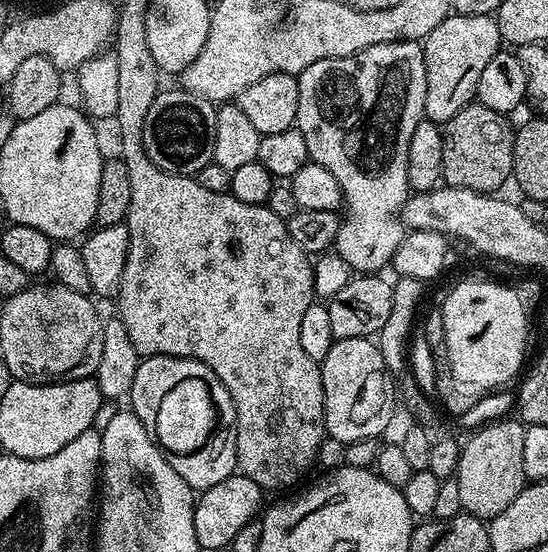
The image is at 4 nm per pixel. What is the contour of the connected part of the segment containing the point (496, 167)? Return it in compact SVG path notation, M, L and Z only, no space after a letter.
M479 102L467 104L454 118L450 118L443 125L442 166L443 183L449 188L465 188L485 194L496 194L504 183L509 183L512 176L512 163L514 162L514 124L509 117L498 110L490 110L490 106L482 106Z

